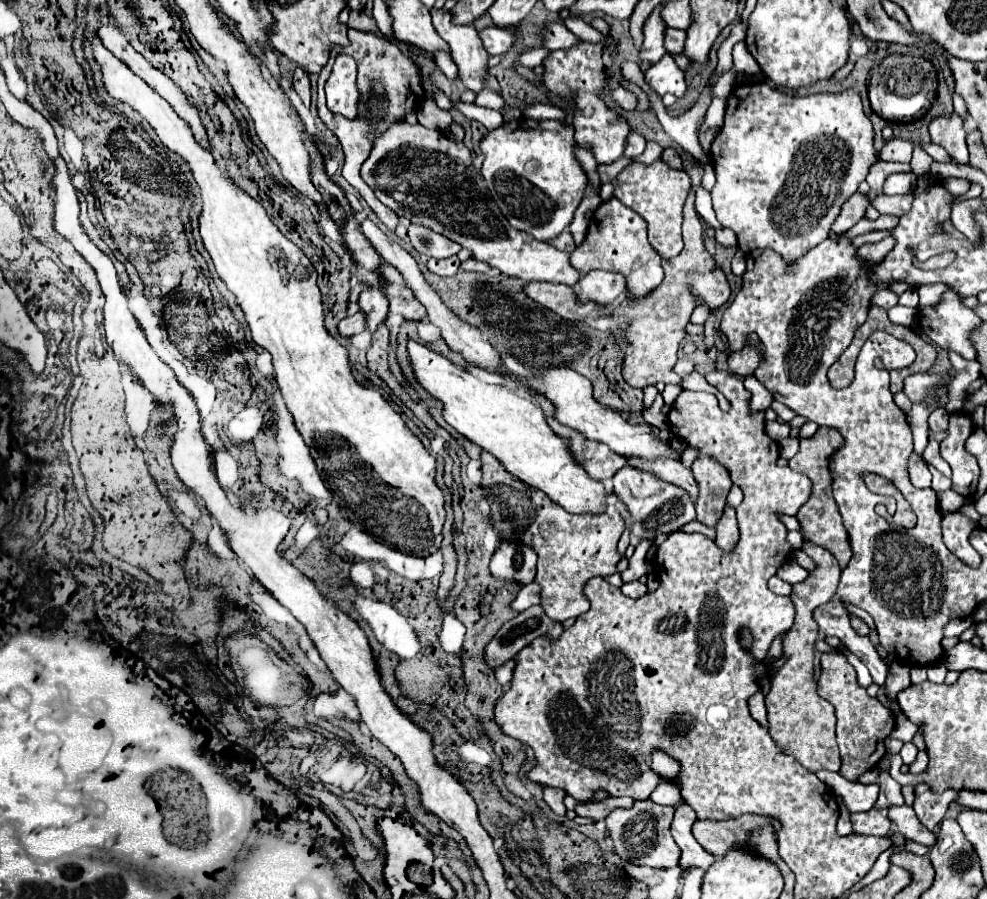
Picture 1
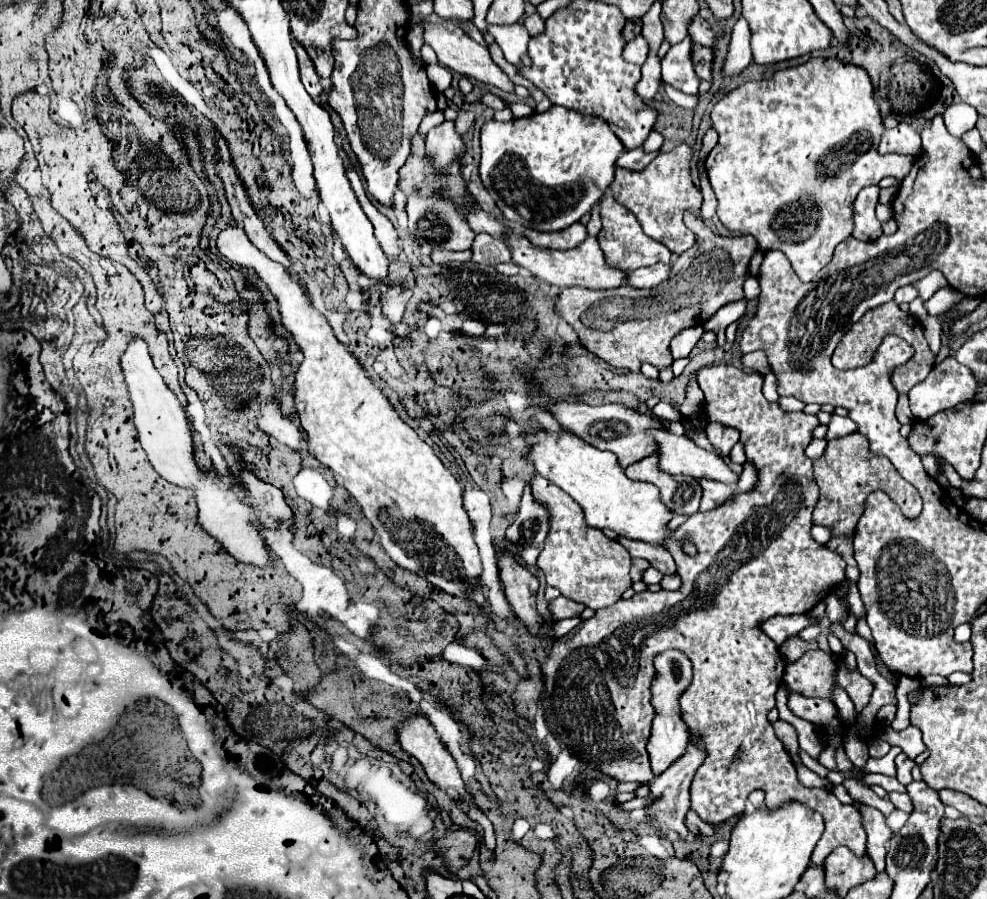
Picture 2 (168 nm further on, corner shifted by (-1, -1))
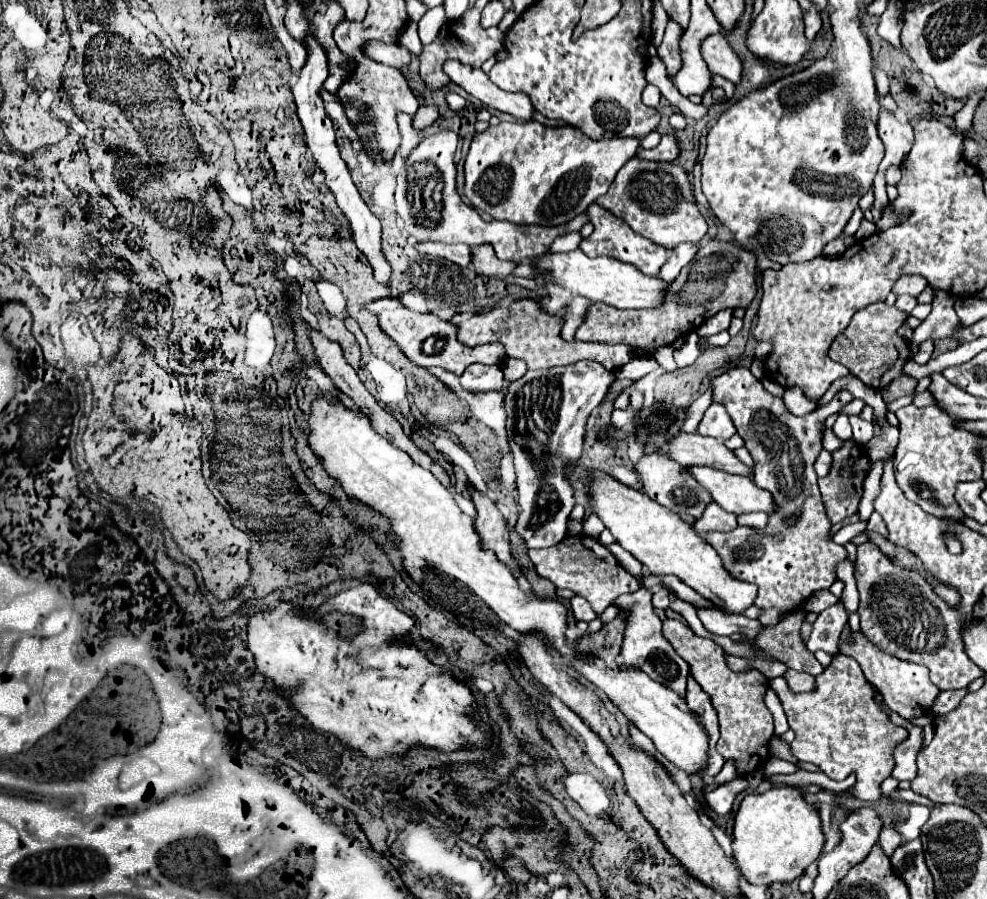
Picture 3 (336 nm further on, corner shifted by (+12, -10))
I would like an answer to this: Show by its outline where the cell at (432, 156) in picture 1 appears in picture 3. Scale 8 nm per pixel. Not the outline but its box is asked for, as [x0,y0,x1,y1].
[537,249,669,309]

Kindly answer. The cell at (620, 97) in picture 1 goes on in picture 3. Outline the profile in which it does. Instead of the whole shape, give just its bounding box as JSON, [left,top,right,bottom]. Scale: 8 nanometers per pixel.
[643,85,661,108]

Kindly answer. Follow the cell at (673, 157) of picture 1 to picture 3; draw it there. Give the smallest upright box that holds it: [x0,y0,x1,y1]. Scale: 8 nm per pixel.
[575,239,757,353]

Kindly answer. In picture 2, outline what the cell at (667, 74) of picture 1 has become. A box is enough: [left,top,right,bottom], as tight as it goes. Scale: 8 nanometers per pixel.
[662,38,698,94]

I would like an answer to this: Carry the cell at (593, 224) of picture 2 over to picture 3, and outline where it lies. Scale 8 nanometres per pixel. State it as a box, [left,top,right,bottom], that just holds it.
[550,233,581,252]

